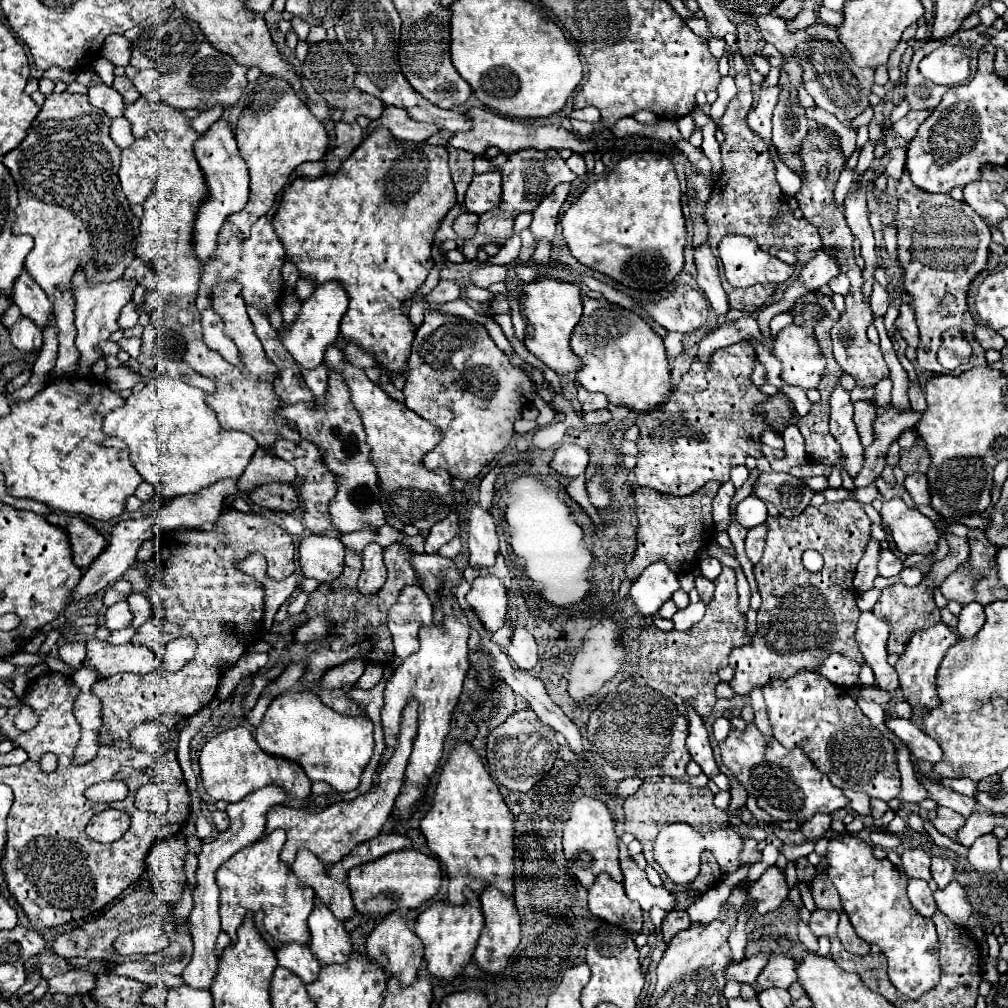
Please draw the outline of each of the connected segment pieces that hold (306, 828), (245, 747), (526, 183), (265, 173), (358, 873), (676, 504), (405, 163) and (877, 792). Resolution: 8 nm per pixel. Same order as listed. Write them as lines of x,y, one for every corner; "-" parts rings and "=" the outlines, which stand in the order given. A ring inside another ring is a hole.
410,701
402,713
398,749
392,755
392,759
388,761
388,765
382,767
382,771
378,775
380,783
374,785
366,795
360,795
354,801
332,803
320,813
310,813
308,809
294,809
294,807
284,807
284,805
276,805
266,813
266,833
272,833
272,829
286,831
286,843
282,847
282,861
284,863
292,865
298,849
308,849
308,851
316,853
316,857
320,859
320,863
326,869
330,869
330,865
340,861
340,857
346,857
356,845
370,841
372,837
376,837
382,831
384,823
388,821
388,817
392,813
394,801
400,793
400,787
402,787
408,757
412,753
412,745
416,739
416,729
418,729
416,719
418,719
418,707
416,707
416,701
=
246,727
228,729
208,741
200,753
200,769
204,789
214,801
238,803
244,795
250,795
266,785
282,787
288,799
306,799
310,795
310,781
302,767
292,761
264,753
=
522,149
518,153
508,155
508,161
500,167
502,173
502,201
490,213
480,215
478,233
490,237
496,245
504,245
514,233
514,219
520,213
530,213
534,207
560,183
570,183
576,174
566,167
566,161
556,151
538,151
538,149
=
258,79
242,97
242,113
236,123
236,141
242,159
250,167
250,199
240,213
228,217
246,233
262,215
270,211
276,195
286,187
294,169
306,161
320,161
328,149
328,133
316,115
306,107
294,89
282,79
=
402,849
388,853
372,863
358,865
348,875
348,887
358,913
386,915
400,909
418,909
424,901
432,899
442,885
442,869
436,857
424,855
416,849
=
708,481
702,489
688,497
668,497
652,489
638,487
634,491
636,497
636,515
640,521
638,527
638,547
632,563
626,567
628,579
638,579
642,569
646,569
654,561
666,561
674,573
692,571
696,565
696,553
702,547
702,533
704,545
710,541
712,535
712,499
716,497
720,483
=
380,127
358,145
358,149
342,163
336,175
322,175
314,181
294,179
282,195
272,225
280,243
286,249
286,259
298,267
300,277
312,281
314,285
324,285
328,281
338,281
340,285
344,285
350,307
342,317
340,335
356,343
360,349
368,351
386,371
406,373
416,329
410,317
402,311
402,305
426,281
434,265
430,253
434,245
434,235
440,229
442,219
454,205
456,191
448,167
448,149
432,147
428,143
400,143
384,127
-
390,171
394,181
404,181
402,197
386,197
386,177
390,175
=
800,671
790,679
774,679
764,687
772,735
784,747
800,747
808,759
838,789
862,791
890,801
900,793
900,773
894,743
862,713
846,689
824,681
816,671

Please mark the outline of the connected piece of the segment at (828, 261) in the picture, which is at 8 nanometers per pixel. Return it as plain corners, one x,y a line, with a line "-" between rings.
818,249
816,257
810,259
810,261
802,267
798,279
806,285
808,291
818,291
822,285
826,285
826,283
828,283
832,277
836,277
838,273
840,273
840,269
838,269
834,257
832,257
828,251

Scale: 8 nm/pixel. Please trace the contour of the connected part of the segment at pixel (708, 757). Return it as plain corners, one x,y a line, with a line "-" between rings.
690,707
688,709
688,723
690,723
690,735
686,739
686,745
688,745
688,751
692,755
692,759
702,767
702,771
706,775
718,775
720,769
714,761
714,755
712,755
712,747
710,747
710,741
708,741
708,731
704,727
704,721
694,713
694,709

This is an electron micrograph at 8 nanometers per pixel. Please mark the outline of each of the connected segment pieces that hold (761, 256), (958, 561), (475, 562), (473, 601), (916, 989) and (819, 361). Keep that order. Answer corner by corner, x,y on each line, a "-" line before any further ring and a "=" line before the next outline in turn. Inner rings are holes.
726,235
718,243
718,255
720,255
720,261
724,265
724,275
726,275
728,283
732,283
734,287
746,289
746,287
752,287
756,283
784,283
796,271
796,265
788,265
788,263
780,261
778,257
764,253
756,245
756,241
744,237
744,235
=
946,535
948,539
948,545
950,545
950,553
944,557
944,559
938,560
933,563
932,569
928,575
924,575
922,583
916,585
916,587
906,587
902,583
898,585
890,585
882,591
882,597
878,599
876,607
874,607
874,615
882,617
888,625
890,625
890,639
888,639
888,653
898,653
902,655
910,637
916,633
916,631
922,631
922,629
928,629
936,623
940,623
940,609
936,607
934,603
934,591
942,585
942,581
954,573
970,555
970,547
968,547
968,541
962,539
962,537
956,537
956,535
=
474,505
470,517
470,531
468,531
468,547
470,567
492,567
498,553
498,535
494,519
488,511
=
482,575
482,577
474,579
472,589
466,595
466,601
474,609
476,617
482,621
486,631
494,633
504,625
508,597
506,597
506,589
498,577
=
840,835
840,837
830,839
830,843
828,843
828,863
830,863
830,867
828,867
826,873
828,873
834,887
840,893
842,907
848,913
850,923
854,925
856,933
864,941
876,943
880,947
880,951
886,955
888,975
890,975
890,981
896,985
896,989
910,999
916,999
924,991
930,991
932,985
936,985
936,981
940,979
938,935
936,935
936,927
934,927
932,919
926,919
926,917
918,915
918,911
910,905
908,895
906,895
906,885
908,885
906,877
900,875
898,867
894,863
890,863
890,859
876,859
872,855
872,847
856,835
=
807,318
804,325
784,327
776,339
772,353
782,363
782,381
802,389
816,389
824,375
824,355
814,337
816,319

